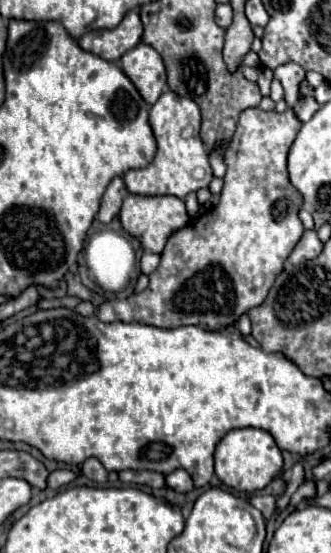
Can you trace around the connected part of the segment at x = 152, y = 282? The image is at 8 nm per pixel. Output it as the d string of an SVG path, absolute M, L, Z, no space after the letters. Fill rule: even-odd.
M259 107L241 111L237 131L225 149L227 173L219 203L207 215L201 215L169 237L165 251L161 253L161 263L149 275L149 287L145 291L135 293L123 301L113 299L101 305L97 317L105 323L137 321L163 329L199 325L207 331L221 331L229 325L235 325L243 313L253 309L253 305L261 305L273 281L277 279L277 273L281 273L285 259L303 235L303 225L297 217L303 201L287 177L287 151L299 129L301 123L291 109L285 113L265 113Z

